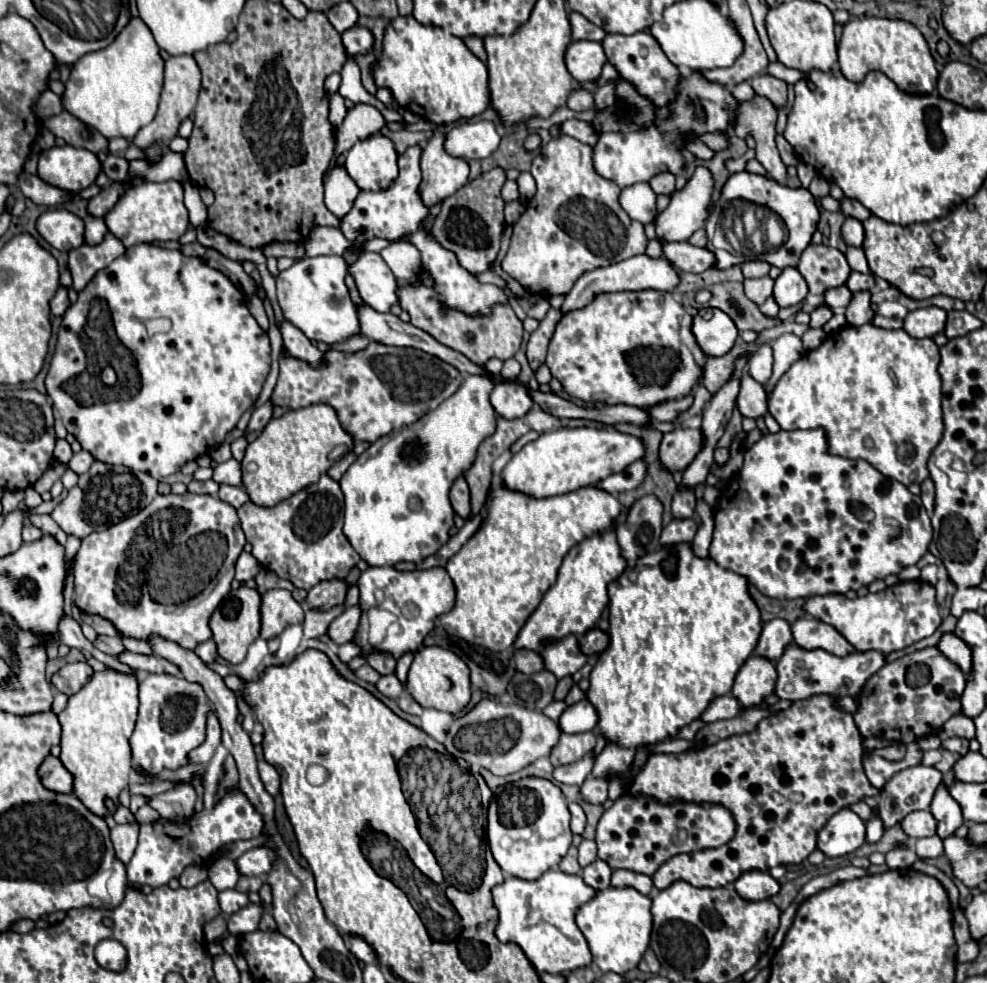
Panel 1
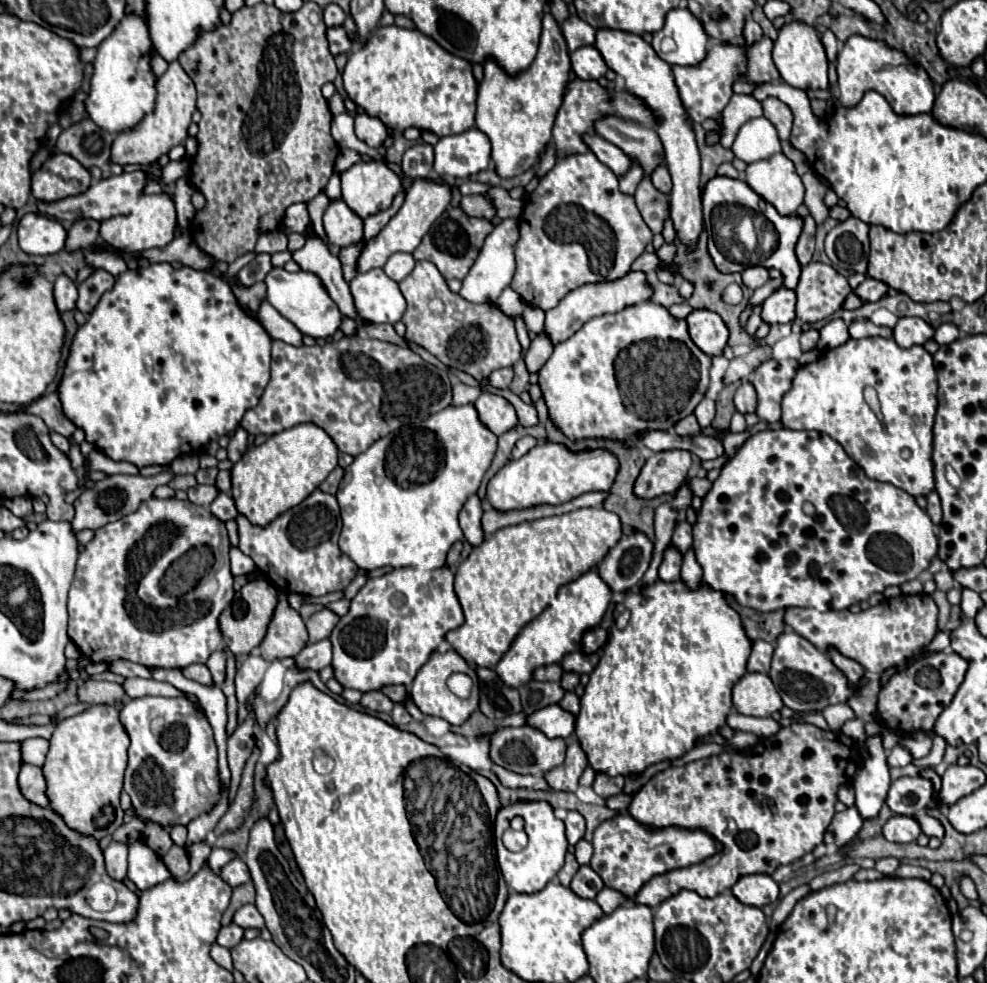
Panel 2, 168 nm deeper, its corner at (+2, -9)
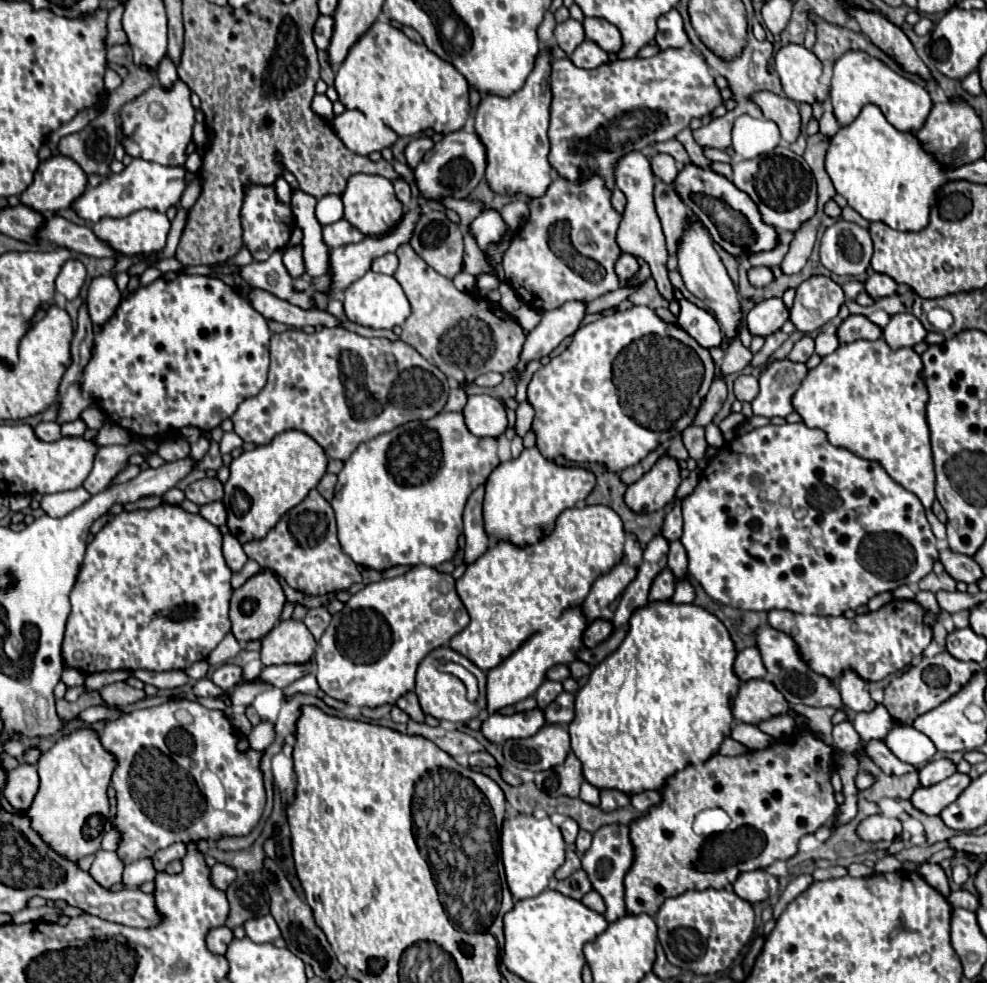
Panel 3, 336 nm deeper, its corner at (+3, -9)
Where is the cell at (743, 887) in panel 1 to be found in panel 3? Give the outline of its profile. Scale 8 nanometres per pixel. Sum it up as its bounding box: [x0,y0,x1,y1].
[734,869,778,903]

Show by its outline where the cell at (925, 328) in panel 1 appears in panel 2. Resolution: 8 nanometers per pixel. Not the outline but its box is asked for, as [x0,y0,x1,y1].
[893,317,933,347]

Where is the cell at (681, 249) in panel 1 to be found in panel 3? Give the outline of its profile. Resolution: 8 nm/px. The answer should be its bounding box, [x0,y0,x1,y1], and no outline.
[616,255,640,279]

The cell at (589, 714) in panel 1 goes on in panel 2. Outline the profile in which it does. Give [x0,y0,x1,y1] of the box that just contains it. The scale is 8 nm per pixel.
[525,705,575,739]

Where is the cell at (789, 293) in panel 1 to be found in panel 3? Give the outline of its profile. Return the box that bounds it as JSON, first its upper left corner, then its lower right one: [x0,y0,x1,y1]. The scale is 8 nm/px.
[746,297,790,337]

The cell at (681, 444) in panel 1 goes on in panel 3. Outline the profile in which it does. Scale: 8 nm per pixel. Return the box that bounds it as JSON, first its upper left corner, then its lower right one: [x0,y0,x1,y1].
[624,455,680,513]

